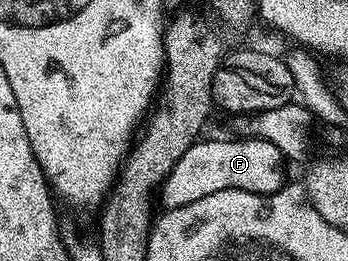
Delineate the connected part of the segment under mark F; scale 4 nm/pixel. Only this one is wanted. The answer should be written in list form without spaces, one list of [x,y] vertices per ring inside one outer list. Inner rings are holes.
[[[242,136],[238,140],[202,138],[182,154],[182,158],[161,184],[158,198],[159,201],[162,200],[165,209],[171,210],[228,189],[268,195],[284,186],[284,167],[286,161],[281,151],[273,143],[260,137]]]

